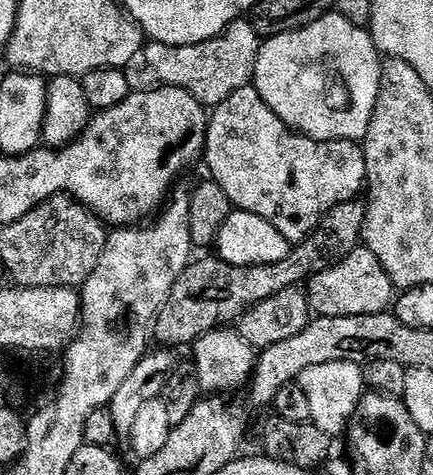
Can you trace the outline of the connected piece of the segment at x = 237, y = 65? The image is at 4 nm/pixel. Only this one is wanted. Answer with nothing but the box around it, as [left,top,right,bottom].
[122,18,261,109]

